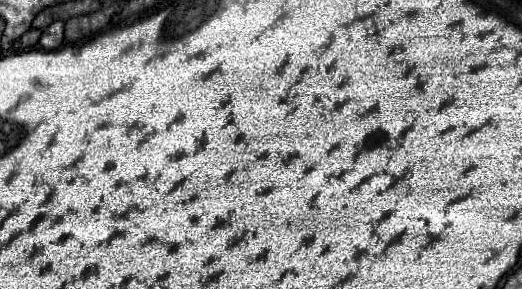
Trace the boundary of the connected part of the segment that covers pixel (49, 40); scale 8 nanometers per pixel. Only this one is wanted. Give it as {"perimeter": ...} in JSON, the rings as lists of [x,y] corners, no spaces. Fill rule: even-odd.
{"perimeter":[[[53,21],[41,35],[39,45],[43,49],[57,49],[63,45],[63,21]]]}

